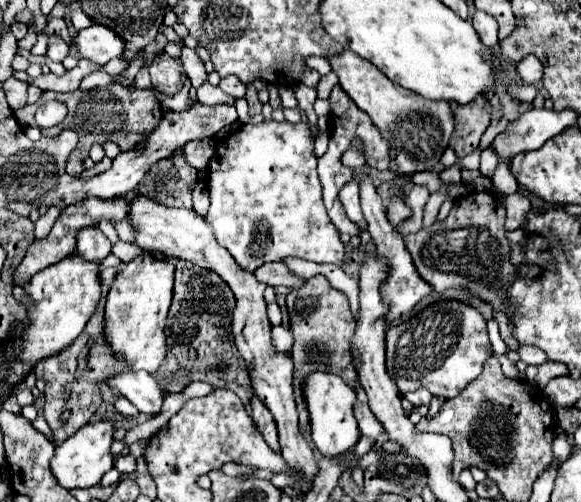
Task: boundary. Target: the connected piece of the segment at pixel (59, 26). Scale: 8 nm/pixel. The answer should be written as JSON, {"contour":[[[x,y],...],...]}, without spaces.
{"contour":[[[47,16],[47,24],[45,24],[43,32],[45,32],[45,34],[57,34],[57,36],[61,36],[63,40],[67,40],[67,42],[71,44],[71,36],[69,36],[69,32],[67,32],[67,24],[65,24],[63,18]]]}

